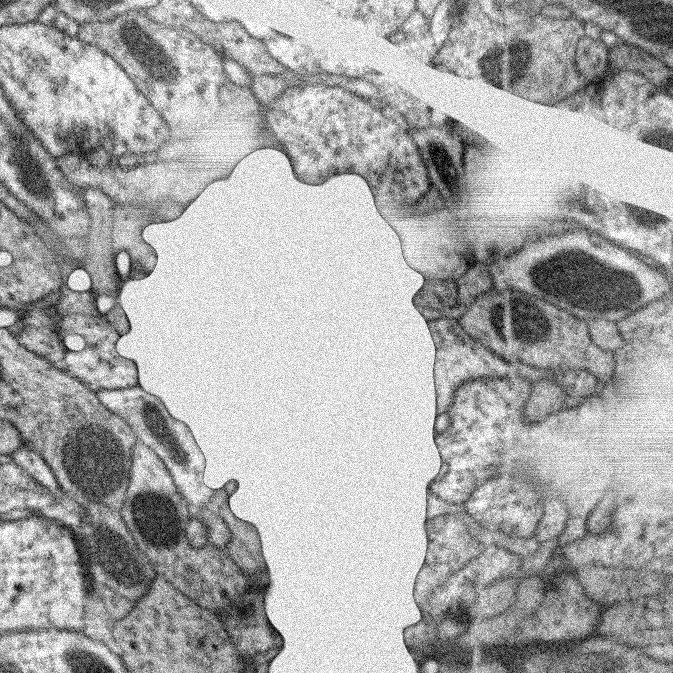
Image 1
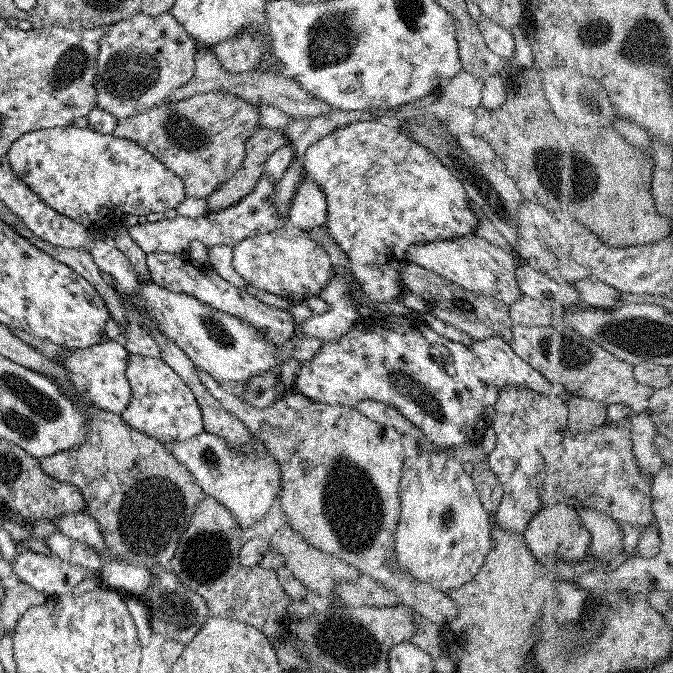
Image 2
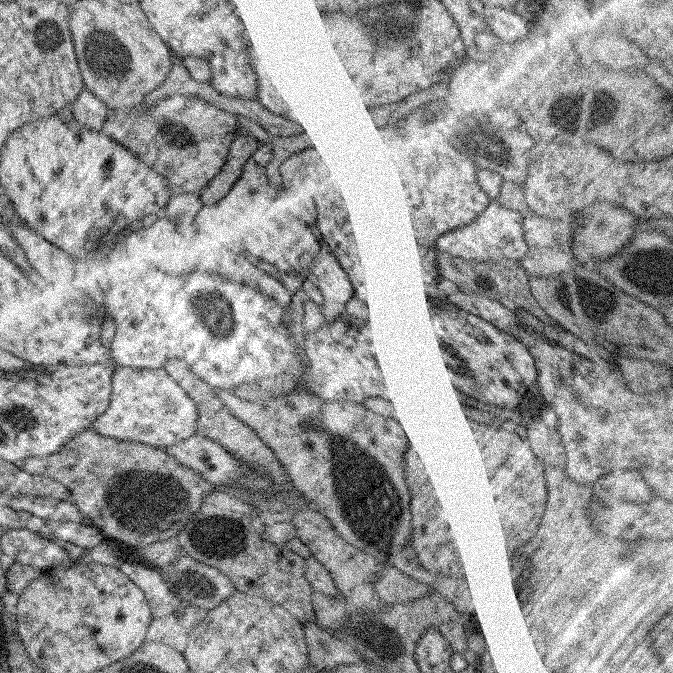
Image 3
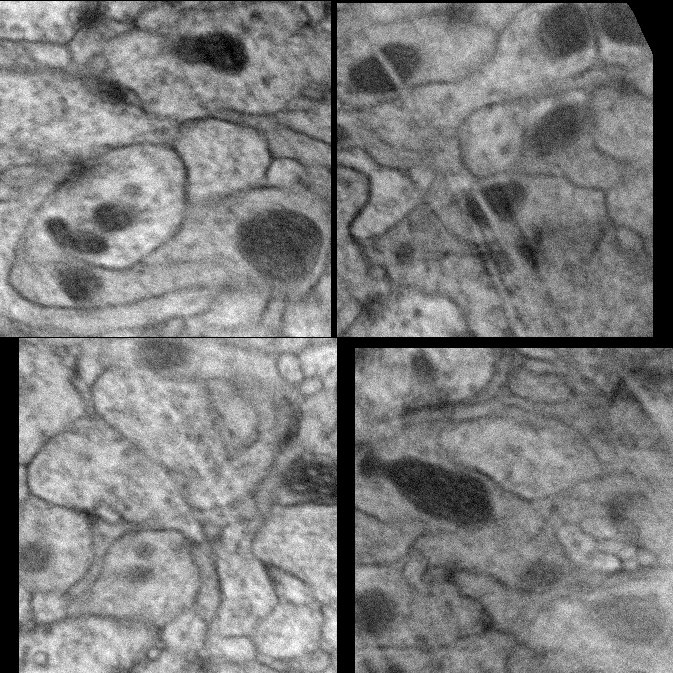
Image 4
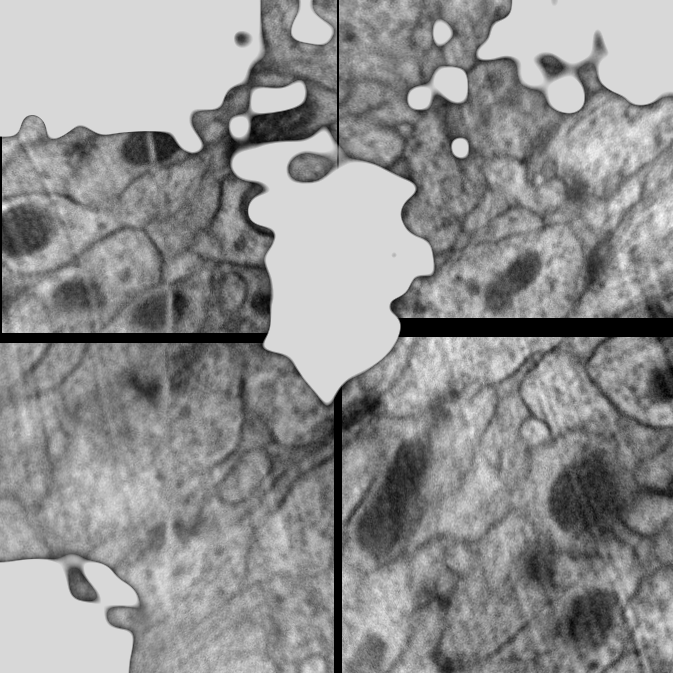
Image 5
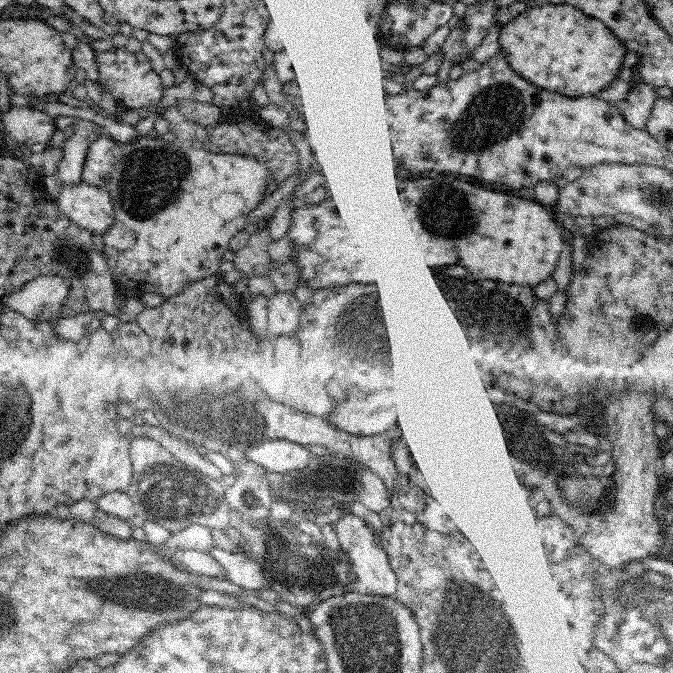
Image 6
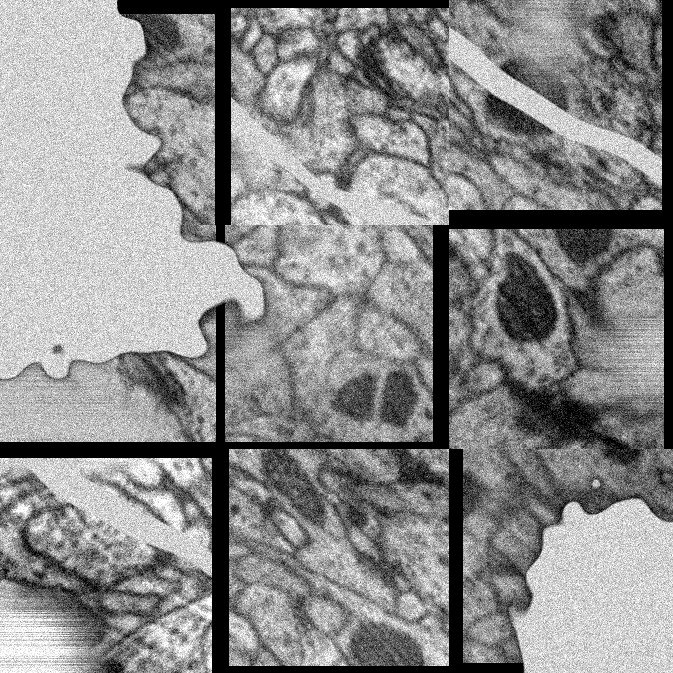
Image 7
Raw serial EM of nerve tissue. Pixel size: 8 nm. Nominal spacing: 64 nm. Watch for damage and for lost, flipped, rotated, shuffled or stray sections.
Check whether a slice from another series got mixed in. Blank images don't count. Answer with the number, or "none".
6

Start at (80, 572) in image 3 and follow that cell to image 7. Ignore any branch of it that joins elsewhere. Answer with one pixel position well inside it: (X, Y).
(627, 295)

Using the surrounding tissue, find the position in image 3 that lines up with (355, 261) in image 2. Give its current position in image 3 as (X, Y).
(340, 257)

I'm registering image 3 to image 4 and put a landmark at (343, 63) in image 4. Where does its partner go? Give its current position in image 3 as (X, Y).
(554, 86)

